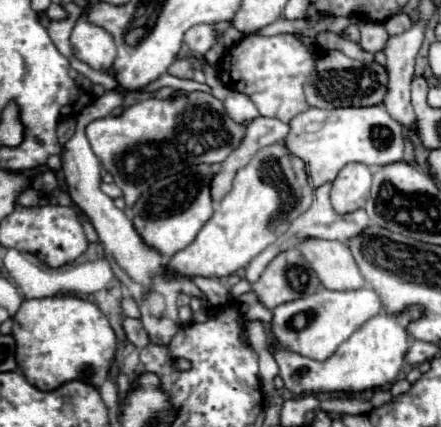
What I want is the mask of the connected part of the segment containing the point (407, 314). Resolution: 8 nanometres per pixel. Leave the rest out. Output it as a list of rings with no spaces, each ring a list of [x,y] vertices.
[[[419,304],[405,306],[397,314],[381,312],[367,320],[349,340],[345,340],[337,352],[323,362],[297,356],[289,350],[277,350],[273,356],[279,364],[279,376],[285,382],[285,388],[295,396],[309,392],[363,392],[373,388],[385,388],[397,380],[399,372],[405,366],[405,356],[409,350],[409,332],[407,326],[413,320],[425,316],[425,308]]]

